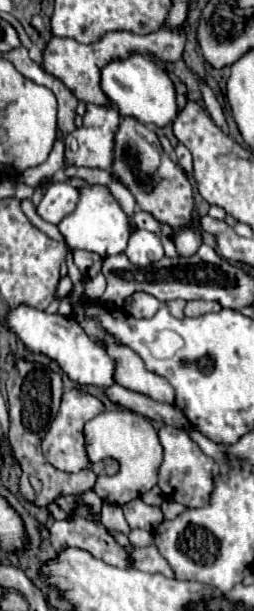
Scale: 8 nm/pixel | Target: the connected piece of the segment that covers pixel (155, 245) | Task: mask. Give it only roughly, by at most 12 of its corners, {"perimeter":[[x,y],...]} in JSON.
{"perimeter":[[131,234],[125,254],[137,266],[165,256],[159,236]]}

